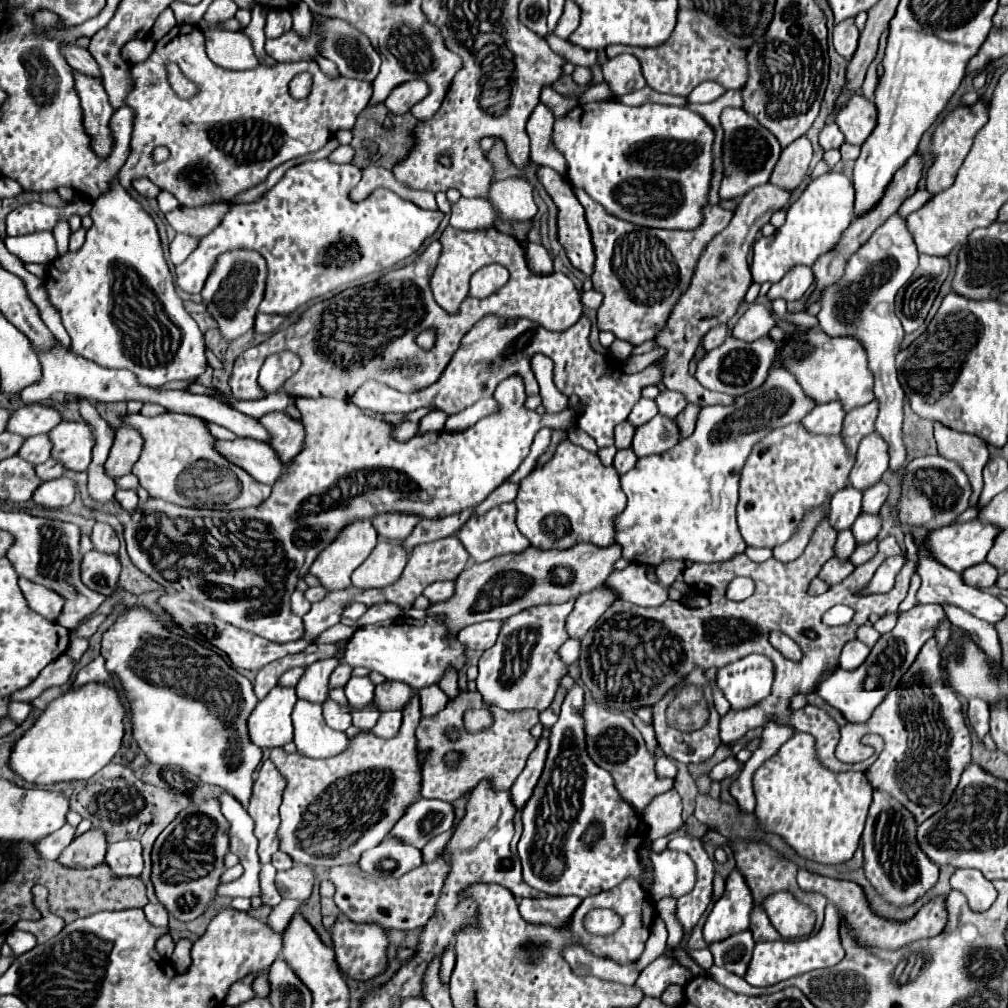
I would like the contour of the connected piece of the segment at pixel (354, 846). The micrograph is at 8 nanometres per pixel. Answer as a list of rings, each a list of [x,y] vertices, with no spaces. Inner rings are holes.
[[[415,695],[409,705],[403,709],[403,725],[393,739],[379,739],[370,732],[360,732],[351,739],[349,749],[331,759],[311,759],[299,753],[285,753],[281,747],[271,749],[271,761],[285,775],[287,787],[283,791],[283,803],[279,809],[281,825],[279,839],[281,851],[293,857],[293,861],[311,865],[311,867],[335,867],[335,865],[355,865],[363,851],[379,845],[393,829],[395,821],[403,817],[407,805],[415,803],[421,793],[421,769],[417,763],[417,745],[415,729],[419,725],[419,697]]]

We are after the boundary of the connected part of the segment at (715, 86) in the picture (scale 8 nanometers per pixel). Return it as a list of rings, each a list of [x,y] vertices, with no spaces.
[[[701,83],[691,91],[691,95],[687,99],[689,99],[689,103],[709,103],[709,101],[719,99],[723,93],[725,93],[725,89],[719,83]]]

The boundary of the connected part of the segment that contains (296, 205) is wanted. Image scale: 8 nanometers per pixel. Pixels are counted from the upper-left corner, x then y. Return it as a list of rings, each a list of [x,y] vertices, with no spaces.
[[[329,159],[305,161],[305,163],[291,167],[283,175],[283,179],[273,189],[269,189],[259,201],[229,205],[229,211],[223,217],[223,221],[199,241],[199,247],[187,257],[185,263],[177,265],[175,269],[177,285],[185,293],[199,293],[203,289],[203,283],[217,255],[229,249],[235,249],[235,247],[249,247],[249,249],[259,251],[265,257],[267,267],[269,267],[267,289],[259,305],[259,311],[289,315],[297,307],[305,305],[307,301],[315,297],[335,291],[369,273],[389,269],[395,263],[407,259],[423,245],[425,239],[429,239],[437,231],[443,219],[443,213],[421,209],[413,205],[411,201],[401,199],[391,189],[375,189],[361,203],[353,203],[349,199],[349,193],[358,184],[361,176],[361,170],[354,164],[337,165],[337,163],[331,163]]]

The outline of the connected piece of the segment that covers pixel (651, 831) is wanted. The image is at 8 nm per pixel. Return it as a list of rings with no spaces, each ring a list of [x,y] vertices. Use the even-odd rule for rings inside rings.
[[[669,789],[667,793],[661,793],[659,797],[655,797],[647,809],[643,809],[641,817],[647,825],[647,835],[651,841],[655,841],[657,837],[665,837],[673,831],[677,831],[683,825],[681,819],[681,797],[675,789]]]

